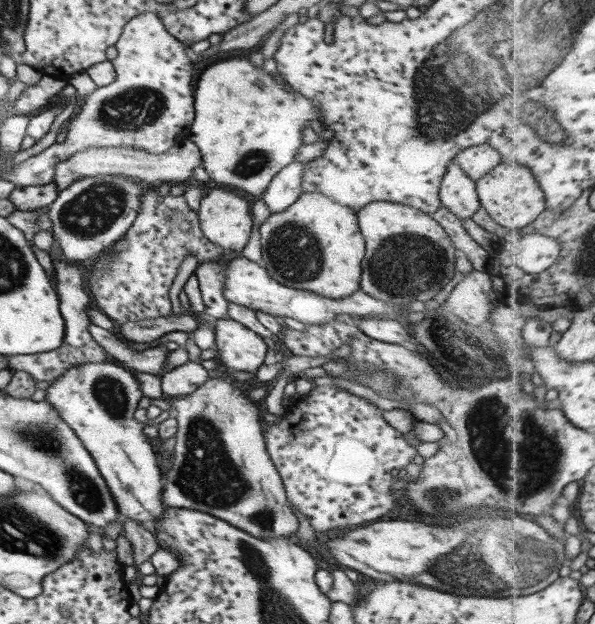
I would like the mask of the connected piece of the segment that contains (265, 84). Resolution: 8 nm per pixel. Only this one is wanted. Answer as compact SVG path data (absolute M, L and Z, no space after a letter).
M248 56L227 58L210 65L203 71L200 75L200 79L198 79L198 83L196 83L194 99L195 120L192 122L188 139L192 140L198 146L198 149L200 149L203 159L202 167L209 173L210 180L212 180L214 185L220 186L221 188L228 189L228 187L236 187L257 197L260 197L266 191L273 177L281 169L284 169L295 160L294 157L298 155L298 149L305 145L304 142L302 142L302 129L309 127L310 121L314 121L314 119L321 121L321 111L314 105L313 99L302 95L298 90L294 90L278 71L271 74L262 66L254 66Z

